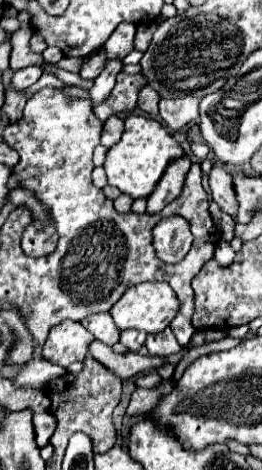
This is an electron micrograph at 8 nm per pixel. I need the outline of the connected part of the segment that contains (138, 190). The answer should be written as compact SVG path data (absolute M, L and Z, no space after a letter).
M131 114L125 118L125 132L123 132L121 142L115 144L107 152L107 158L105 158L105 172L107 172L109 186L119 188L123 194L131 196L133 200L147 198L155 190L161 176L165 174L167 166L173 160L183 158L183 156L185 152L181 150L177 140L167 132L167 128L161 122Z

